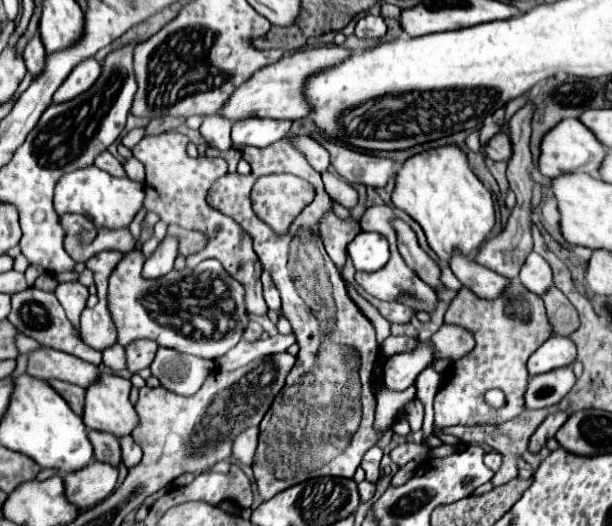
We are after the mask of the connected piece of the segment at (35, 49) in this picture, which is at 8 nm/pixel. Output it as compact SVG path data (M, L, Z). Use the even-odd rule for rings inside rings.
M40 35L32 37L30 43L26 45L26 51L24 51L24 63L26 63L26 69L32 75L32 79L36 75L40 75L40 71L44 71L44 55L46 55L46 51L40 41Z

